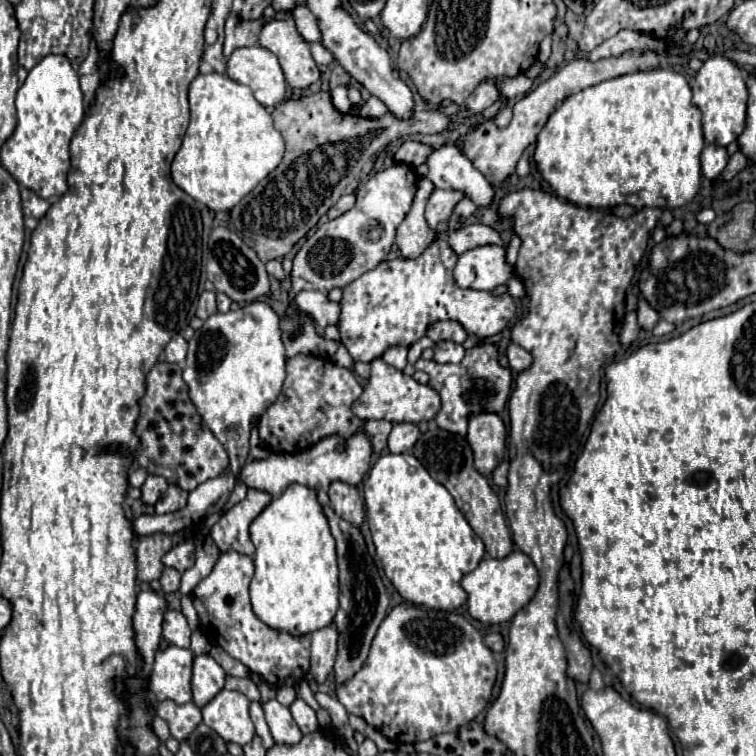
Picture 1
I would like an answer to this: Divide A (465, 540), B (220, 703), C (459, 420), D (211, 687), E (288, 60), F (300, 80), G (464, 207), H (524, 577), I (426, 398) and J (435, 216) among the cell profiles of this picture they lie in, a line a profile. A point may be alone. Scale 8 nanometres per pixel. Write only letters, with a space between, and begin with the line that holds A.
A
B
C
D
E F
G
H
I
J

